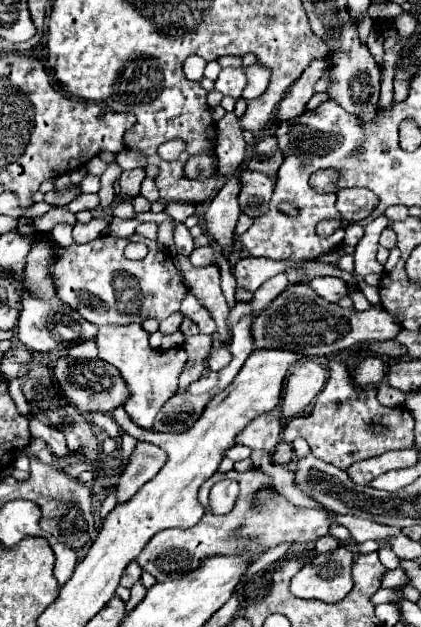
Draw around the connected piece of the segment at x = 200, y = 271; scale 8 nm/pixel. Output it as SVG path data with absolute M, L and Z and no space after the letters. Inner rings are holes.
M176 256L174 260L184 278L188 292L196 296L196 300L210 312L212 320L216 322L220 342L224 344L228 340L228 330L226 330L228 304L226 304L226 298L220 288L220 268L216 264L196 268L188 262L186 256Z

